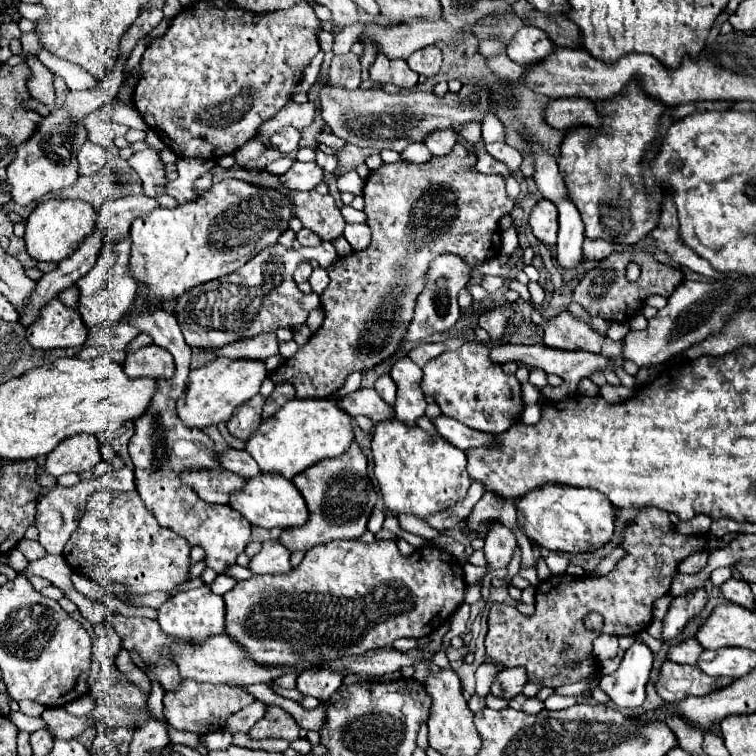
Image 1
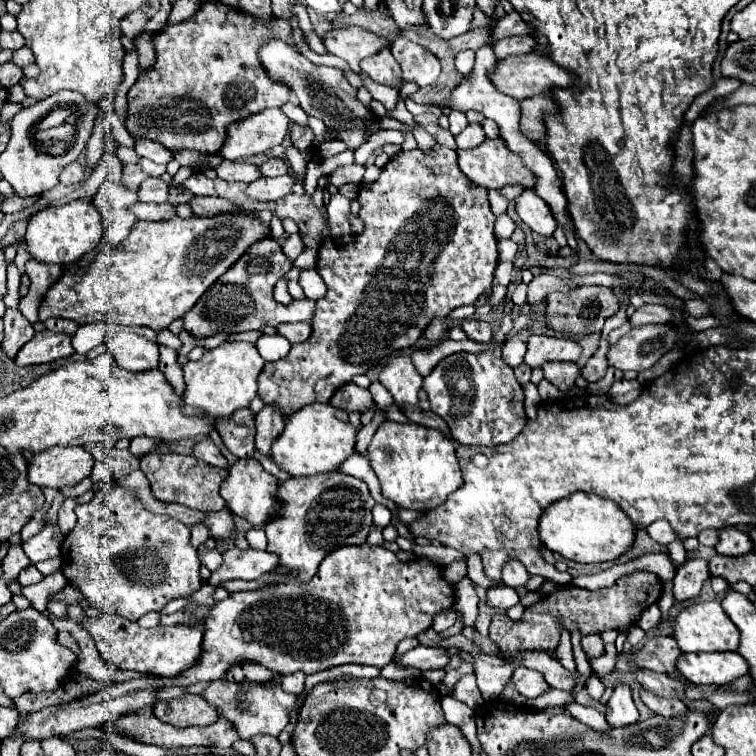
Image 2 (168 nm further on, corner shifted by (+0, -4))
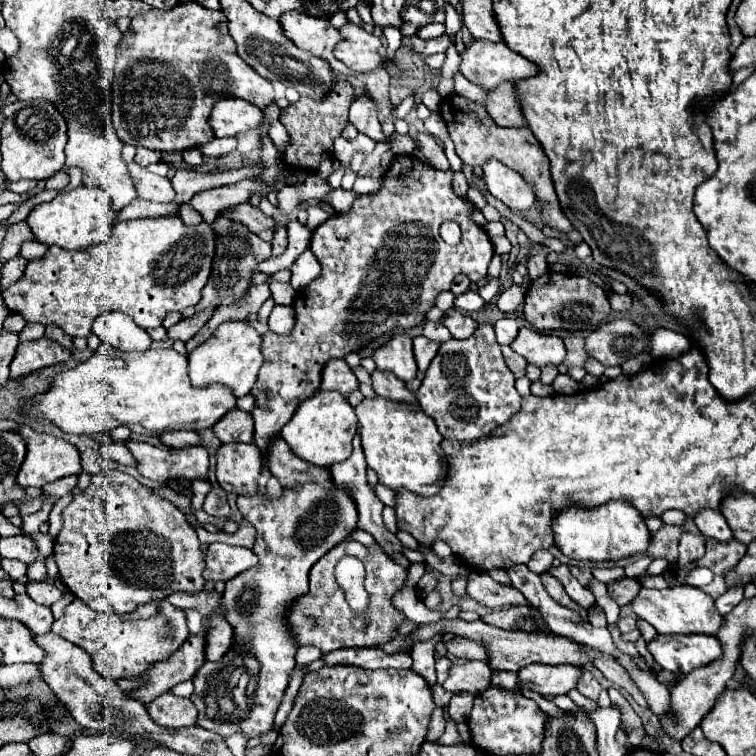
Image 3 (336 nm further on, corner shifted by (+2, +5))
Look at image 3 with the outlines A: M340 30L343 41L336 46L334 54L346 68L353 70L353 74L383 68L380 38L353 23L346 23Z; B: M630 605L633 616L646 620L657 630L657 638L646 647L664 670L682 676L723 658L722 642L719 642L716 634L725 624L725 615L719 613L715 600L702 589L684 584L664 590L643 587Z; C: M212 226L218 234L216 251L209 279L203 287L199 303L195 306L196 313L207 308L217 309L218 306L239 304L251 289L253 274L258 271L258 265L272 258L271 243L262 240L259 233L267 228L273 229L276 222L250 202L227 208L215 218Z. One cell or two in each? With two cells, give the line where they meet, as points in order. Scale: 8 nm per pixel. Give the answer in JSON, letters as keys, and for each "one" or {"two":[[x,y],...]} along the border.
{"A":"one","B":{"two":[[658,635],[702,633],[715,637]]},"C":{"two":[[220,215],[225,215],[234,221],[239,221],[258,235]]}}

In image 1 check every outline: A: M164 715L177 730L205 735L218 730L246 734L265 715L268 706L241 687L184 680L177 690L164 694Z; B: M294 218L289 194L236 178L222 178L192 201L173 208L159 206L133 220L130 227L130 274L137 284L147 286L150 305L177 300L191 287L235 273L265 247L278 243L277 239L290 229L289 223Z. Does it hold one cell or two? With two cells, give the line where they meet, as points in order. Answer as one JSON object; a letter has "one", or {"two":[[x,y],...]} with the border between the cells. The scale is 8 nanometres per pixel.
{"A":{"two":[[255,700],[233,714],[226,721],[226,729]]},"B":"one"}

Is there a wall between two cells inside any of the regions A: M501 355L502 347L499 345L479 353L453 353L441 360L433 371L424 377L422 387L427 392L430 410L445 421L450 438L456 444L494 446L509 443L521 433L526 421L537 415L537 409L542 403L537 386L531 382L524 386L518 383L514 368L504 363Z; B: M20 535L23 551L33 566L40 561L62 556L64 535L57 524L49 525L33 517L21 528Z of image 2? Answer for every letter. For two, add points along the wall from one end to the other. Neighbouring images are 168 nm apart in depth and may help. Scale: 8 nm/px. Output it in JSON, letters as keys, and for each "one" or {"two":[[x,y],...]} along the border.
{"A":{"two":[[522,386],[523,408],[528,418]]},"B":{"two":[[45,523],[39,532],[22,542]]}}

